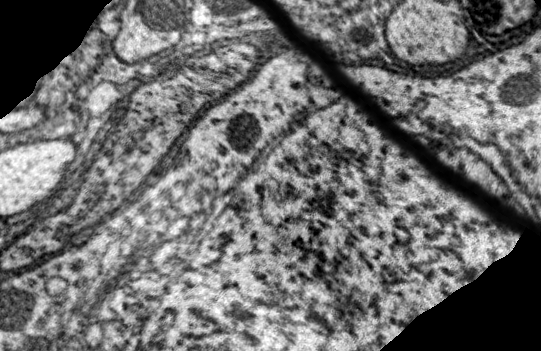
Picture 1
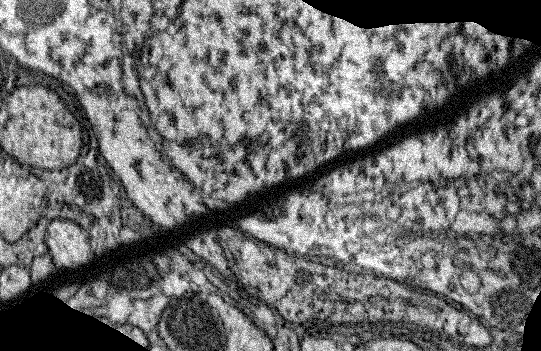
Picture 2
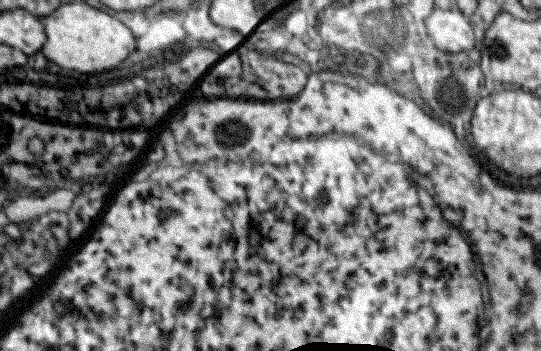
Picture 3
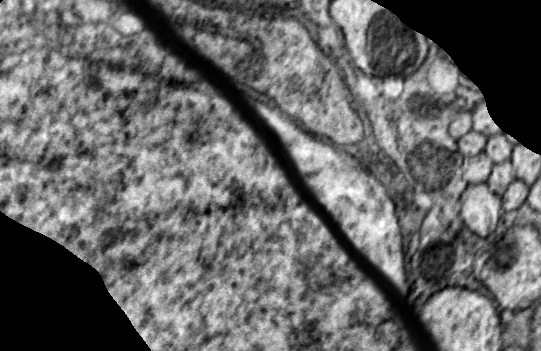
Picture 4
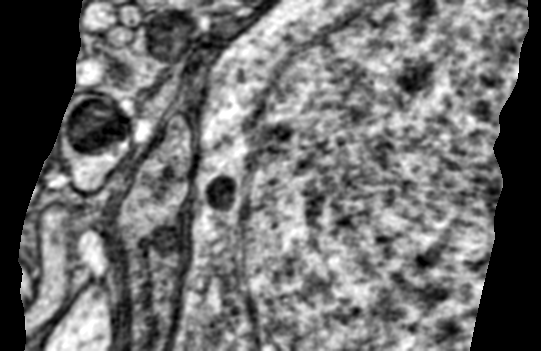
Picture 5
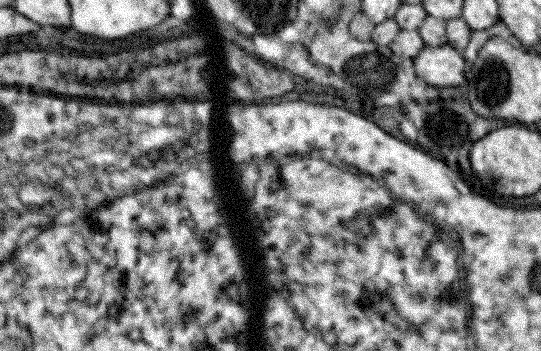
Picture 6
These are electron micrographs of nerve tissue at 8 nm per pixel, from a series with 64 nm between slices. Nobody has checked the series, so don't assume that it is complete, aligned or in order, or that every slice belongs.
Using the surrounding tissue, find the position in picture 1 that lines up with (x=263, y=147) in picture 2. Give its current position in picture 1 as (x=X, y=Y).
(x=338, y=163)

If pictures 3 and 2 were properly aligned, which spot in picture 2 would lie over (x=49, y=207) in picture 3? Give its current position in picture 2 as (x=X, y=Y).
(x=472, y=220)

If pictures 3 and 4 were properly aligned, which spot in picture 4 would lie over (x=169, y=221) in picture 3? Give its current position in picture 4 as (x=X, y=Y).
(x=197, y=144)

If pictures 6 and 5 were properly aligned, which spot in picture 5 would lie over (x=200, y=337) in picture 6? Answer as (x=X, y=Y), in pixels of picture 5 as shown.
(x=416, y=296)

